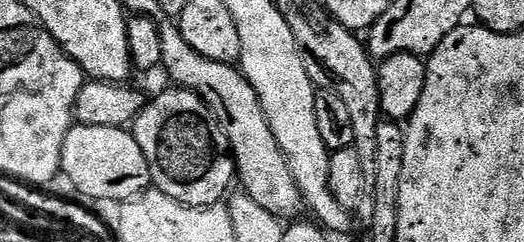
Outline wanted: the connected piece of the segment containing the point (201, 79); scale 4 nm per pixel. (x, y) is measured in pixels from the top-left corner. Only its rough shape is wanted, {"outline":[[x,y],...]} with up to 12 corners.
{"outline":[[158,22],[161,69],[212,112],[237,181],[270,214],[300,188],[252,84]]}

